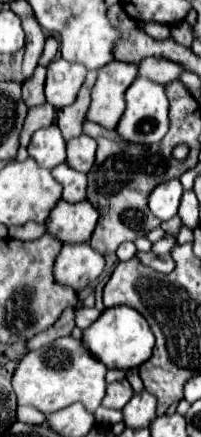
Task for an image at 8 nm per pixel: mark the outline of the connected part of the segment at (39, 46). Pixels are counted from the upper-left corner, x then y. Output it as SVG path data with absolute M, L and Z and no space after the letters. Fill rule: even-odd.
M24 18L22 26L26 32L26 54L24 54L24 62L22 62L22 74L24 74L24 80L30 80L38 66L38 60L42 56L46 36L44 36L38 20L34 20L34 18Z

